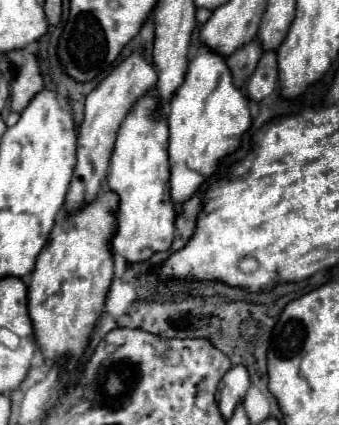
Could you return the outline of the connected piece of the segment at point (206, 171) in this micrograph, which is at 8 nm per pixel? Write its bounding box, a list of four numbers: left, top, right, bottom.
[167,46,251,206]

